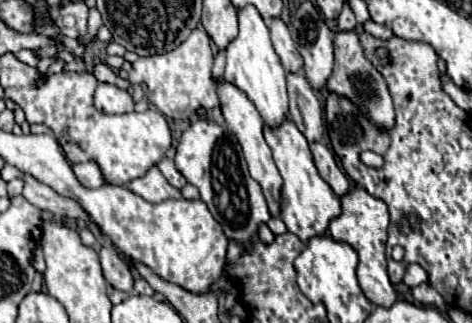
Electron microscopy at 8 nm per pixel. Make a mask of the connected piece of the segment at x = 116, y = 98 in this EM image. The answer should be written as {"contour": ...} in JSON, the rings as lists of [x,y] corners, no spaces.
{"contour":[[[99,83],[95,89],[95,107],[109,115],[123,115],[133,111],[133,99],[127,91],[115,85]]]}

